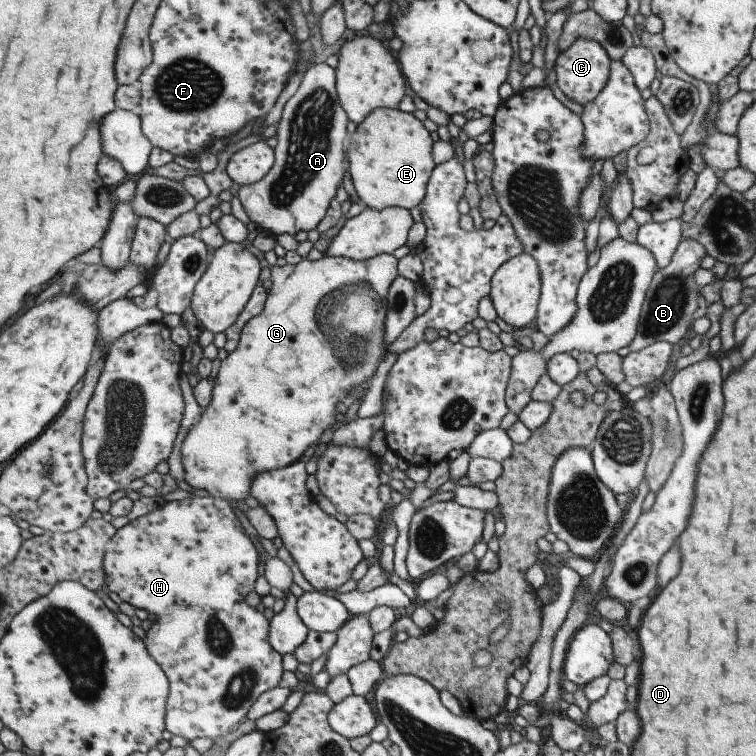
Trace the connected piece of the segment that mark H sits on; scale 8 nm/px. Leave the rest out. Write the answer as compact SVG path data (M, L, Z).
M187 496L177 501L167 501L166 504L159 509L153 510L150 514L130 522L125 527L119 528L116 534L111 538L105 548L105 557L103 560L103 569L105 572L105 582L110 592L118 594L123 601L130 603L134 608L143 608L148 613L156 614L157 617L166 614L170 607L174 606L194 606L198 604L205 609L223 610L227 613L232 610L236 602L244 601L244 597L248 592L252 591L258 578L258 549L250 535L246 533L240 520L234 514L234 510L230 507L227 499L212 496Z

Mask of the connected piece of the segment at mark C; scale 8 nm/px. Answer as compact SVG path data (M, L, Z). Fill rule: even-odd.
M578 37L565 51L561 51L556 57L553 69L557 74L557 86L560 90L570 100L585 106L587 102L594 100L606 86L610 65L610 55L597 40Z

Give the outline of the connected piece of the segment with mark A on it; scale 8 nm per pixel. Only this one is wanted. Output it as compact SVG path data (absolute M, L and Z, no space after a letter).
M326 63L311 66L300 82L296 93L286 102L280 120L276 124L276 146L274 149L274 166L258 182L242 185L239 199L252 222L263 230L263 233L295 235L300 230L308 232L317 228L325 217L329 204L336 196L336 190L342 184L346 174L347 162L344 152L344 139L347 138L346 125L349 118L340 104L335 79L335 68Z

